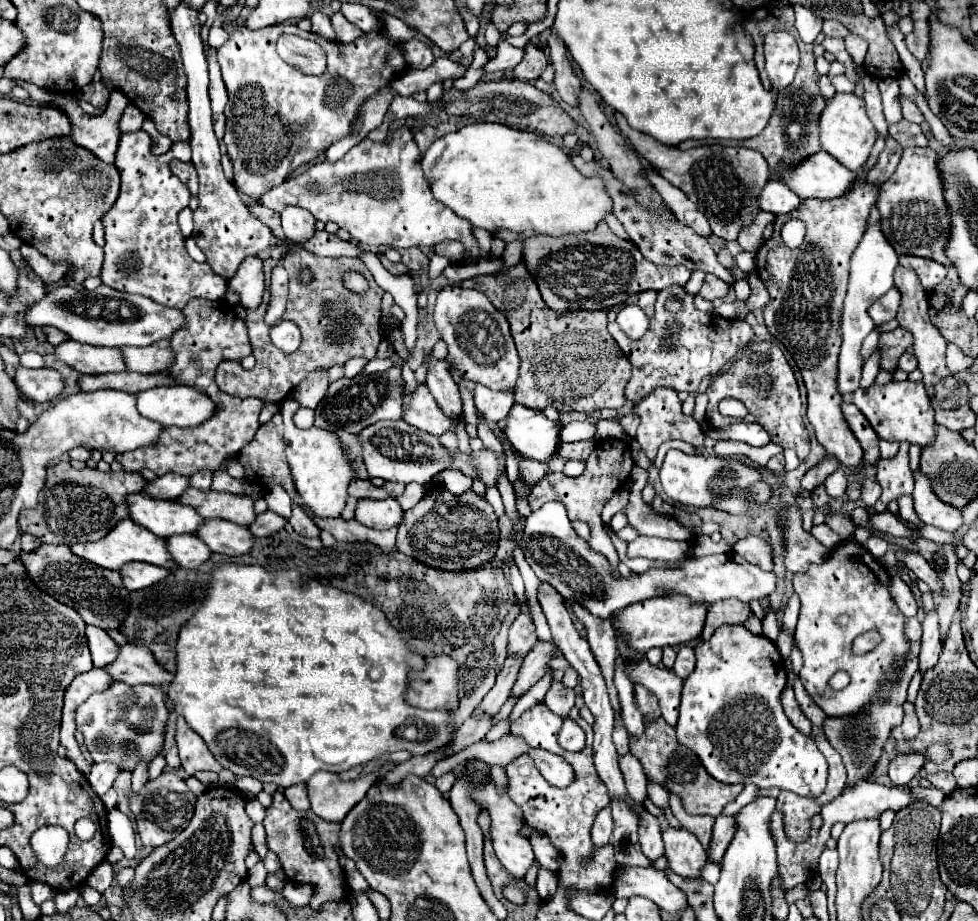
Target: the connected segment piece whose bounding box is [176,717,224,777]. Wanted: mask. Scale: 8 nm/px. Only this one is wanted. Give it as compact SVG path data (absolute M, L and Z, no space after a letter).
M178 717L176 721L176 745L180 749L182 769L186 771L188 777L192 777L196 771L220 773L224 769L208 751L204 739L194 729L188 727L184 717Z

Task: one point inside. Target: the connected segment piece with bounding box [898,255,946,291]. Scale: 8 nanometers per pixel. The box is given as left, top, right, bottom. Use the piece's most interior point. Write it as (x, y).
(930, 273)

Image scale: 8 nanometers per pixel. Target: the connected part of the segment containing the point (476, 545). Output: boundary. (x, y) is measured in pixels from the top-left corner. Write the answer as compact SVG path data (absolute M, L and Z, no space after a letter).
M468 491L460 497L452 493L428 493L424 499L406 511L406 517L398 525L398 537L396 537L396 549L408 557L414 557L426 565L434 565L438 569L472 569L478 565L484 565L490 561L498 547L498 521L494 517L492 505L478 497L476 493Z

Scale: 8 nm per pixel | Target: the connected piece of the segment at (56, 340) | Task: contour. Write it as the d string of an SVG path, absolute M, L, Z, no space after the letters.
M44 327L44 331L46 331L46 339L56 347L56 345L60 345L60 343L64 343L66 339L70 339L70 335L66 335L66 333L62 333L60 329L56 329L56 327Z

